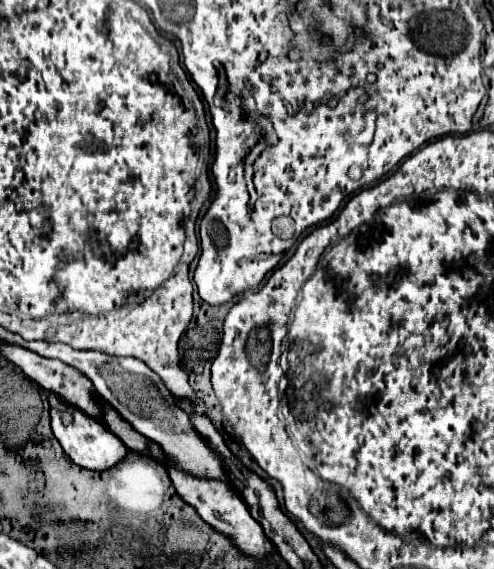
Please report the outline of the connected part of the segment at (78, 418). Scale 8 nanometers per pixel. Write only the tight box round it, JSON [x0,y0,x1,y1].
[49,392,127,470]

